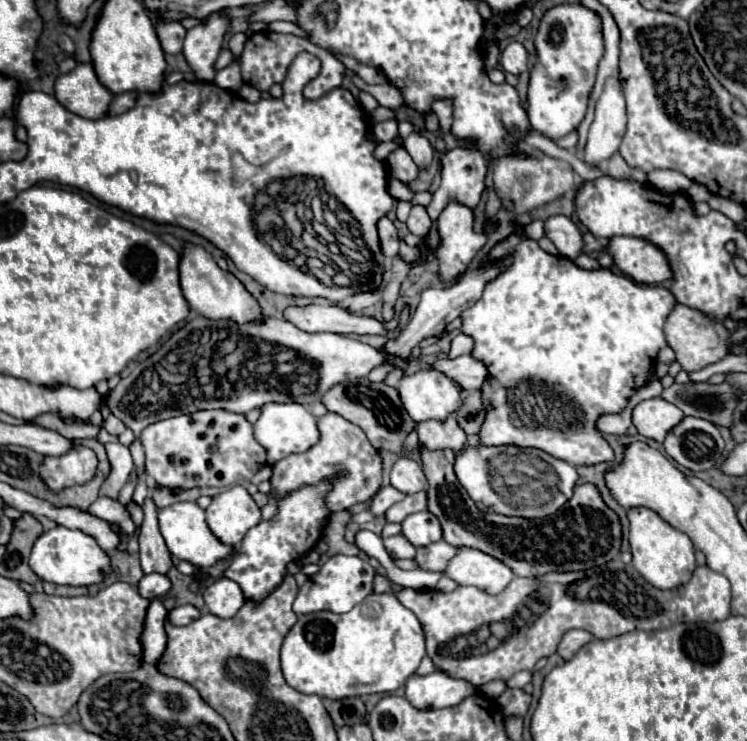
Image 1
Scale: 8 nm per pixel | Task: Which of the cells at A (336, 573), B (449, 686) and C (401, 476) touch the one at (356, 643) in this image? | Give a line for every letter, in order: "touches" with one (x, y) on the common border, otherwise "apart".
A: touches (333, 612)
B: touches (407, 678)
C: apart

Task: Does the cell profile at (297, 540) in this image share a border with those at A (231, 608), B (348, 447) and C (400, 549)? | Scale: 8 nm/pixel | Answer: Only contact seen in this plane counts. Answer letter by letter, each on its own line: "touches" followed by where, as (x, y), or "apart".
A: touches (237, 585)
B: touches (313, 485)
C: apart

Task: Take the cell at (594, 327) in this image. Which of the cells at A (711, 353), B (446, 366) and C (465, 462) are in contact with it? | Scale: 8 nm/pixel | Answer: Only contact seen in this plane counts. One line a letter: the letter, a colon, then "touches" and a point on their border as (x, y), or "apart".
A: touches (665, 322)
B: touches (487, 369)
C: touches (530, 447)

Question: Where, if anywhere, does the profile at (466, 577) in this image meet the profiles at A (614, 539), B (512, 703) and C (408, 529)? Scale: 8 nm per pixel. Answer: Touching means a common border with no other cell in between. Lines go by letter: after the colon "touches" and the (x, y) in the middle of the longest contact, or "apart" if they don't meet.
A: touches (491, 556)
B: apart
C: apart

